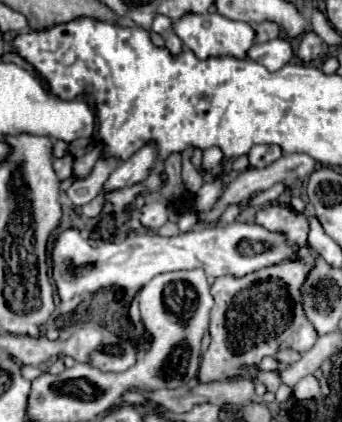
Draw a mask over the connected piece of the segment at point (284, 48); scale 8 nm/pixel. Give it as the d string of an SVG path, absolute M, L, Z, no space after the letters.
M278 37L268 43L256 43L248 51L248 57L254 59L256 63L264 65L268 71L278 71L280 67L290 63L290 59L294 57L294 51L292 51L292 45L288 39Z

